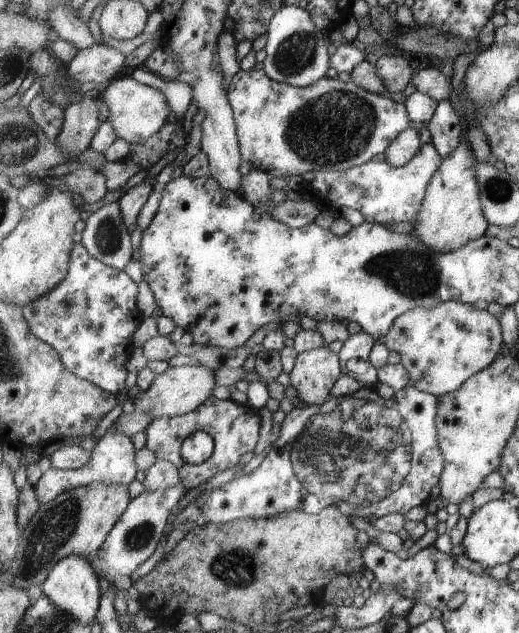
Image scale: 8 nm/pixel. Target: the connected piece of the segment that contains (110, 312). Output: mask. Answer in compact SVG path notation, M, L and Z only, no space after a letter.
M80 243L71 252L67 277L45 297L26 305L24 316L31 331L58 350L68 370L109 393L125 393L133 335L145 319L137 305L138 293L138 283L127 272L94 258Z

